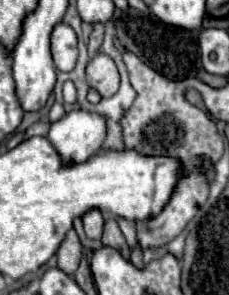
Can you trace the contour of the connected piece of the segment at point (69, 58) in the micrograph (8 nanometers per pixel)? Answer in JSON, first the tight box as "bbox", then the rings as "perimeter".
{"bbox":[52,24,78,72],"perimeter":[[[56,24],[52,30],[52,58],[54,66],[62,72],[68,72],[74,68],[78,58],[76,48],[76,34],[68,24]]]}

